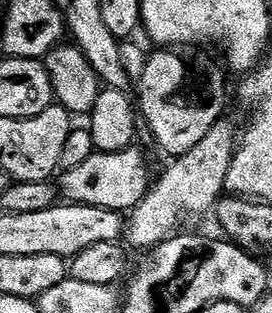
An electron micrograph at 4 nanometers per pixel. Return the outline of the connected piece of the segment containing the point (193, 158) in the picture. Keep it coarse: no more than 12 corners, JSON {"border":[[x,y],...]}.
{"border":[[222,118],[170,159],[123,240],[156,248],[225,192],[235,132]]}

